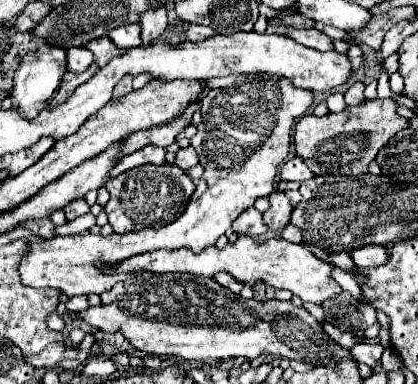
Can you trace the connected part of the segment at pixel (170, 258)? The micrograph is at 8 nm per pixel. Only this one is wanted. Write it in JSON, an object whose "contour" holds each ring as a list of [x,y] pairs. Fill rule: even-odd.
{"contour":[[[239,237],[235,243],[227,243],[223,249],[217,247],[205,247],[201,253],[193,253],[187,247],[167,251],[157,249],[143,255],[133,255],[131,259],[125,259],[123,263],[103,263],[103,273],[193,273],[193,275],[207,275],[213,277],[219,271],[229,273],[235,277],[235,281],[253,287],[255,283],[265,283],[273,289],[287,289],[293,295],[301,297],[301,301],[317,303],[321,305],[325,299],[337,297],[343,289],[331,279],[333,265],[317,259],[313,253],[309,253],[303,245],[289,243],[285,239],[269,239],[265,243],[255,243],[251,237]]]}

